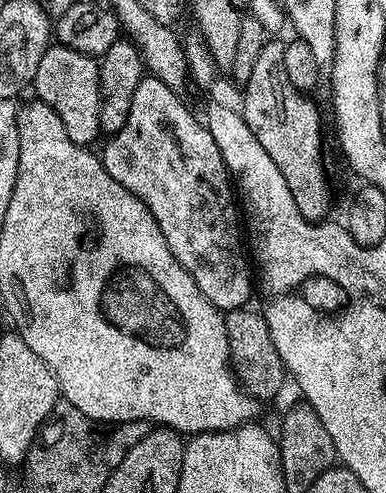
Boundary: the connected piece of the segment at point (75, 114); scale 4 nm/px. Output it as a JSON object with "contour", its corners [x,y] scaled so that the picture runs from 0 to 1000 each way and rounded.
{"contour":[[[150,85],[135,87],[117,101],[85,138],[88,193],[127,215],[158,239],[168,256],[168,272],[189,280],[189,288],[218,296],[244,294],[244,284],[262,276],[256,241],[262,239],[262,183],[256,181],[256,122],[223,114],[199,101],[179,101]]]}

